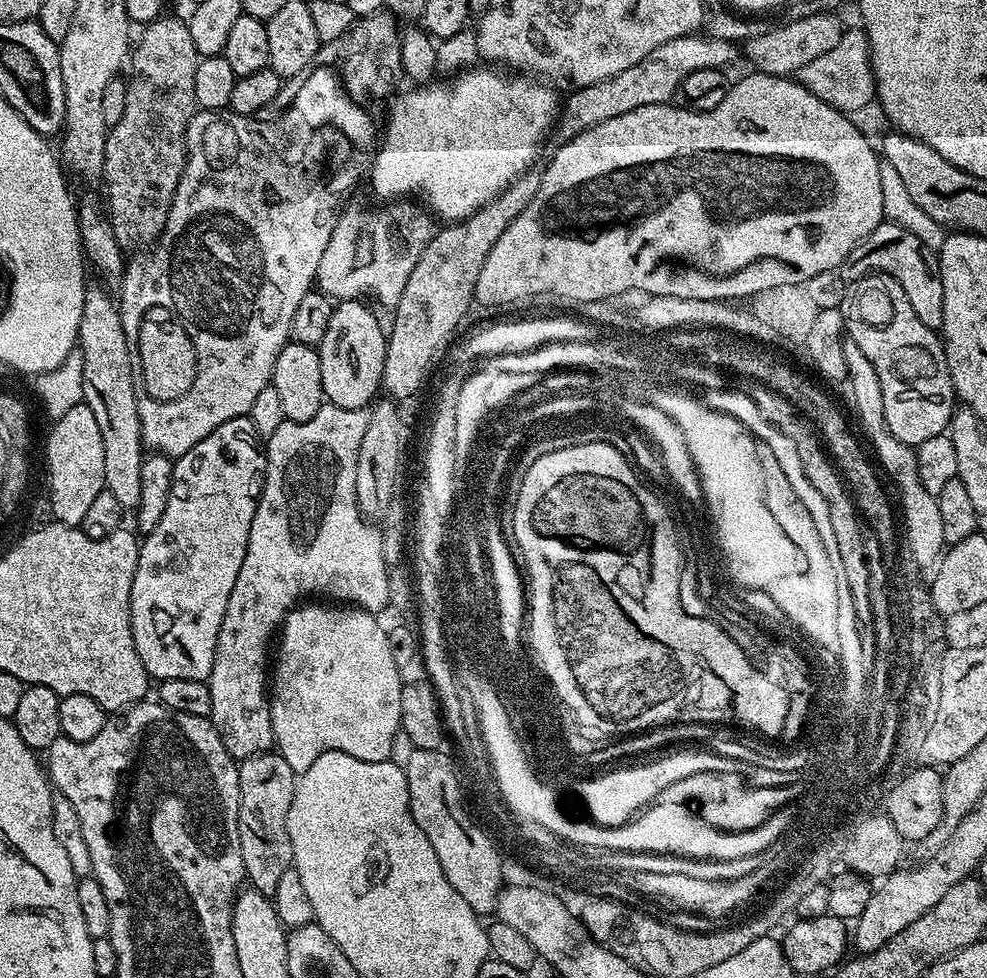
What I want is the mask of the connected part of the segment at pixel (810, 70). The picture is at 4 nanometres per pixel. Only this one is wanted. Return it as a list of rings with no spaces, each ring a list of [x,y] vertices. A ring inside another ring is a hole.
[[[856,26],[849,30],[841,31],[838,46],[827,54],[814,58],[814,62],[802,66],[798,74],[798,83],[805,88],[814,98],[822,98],[826,106],[845,114],[857,114],[868,103],[876,100],[876,79],[872,73],[872,55],[868,49],[868,35],[863,27]]]

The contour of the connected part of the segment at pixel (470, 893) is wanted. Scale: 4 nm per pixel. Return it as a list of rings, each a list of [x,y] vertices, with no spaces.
[[[414,749],[410,762],[404,767],[404,773],[410,790],[410,810],[414,814],[414,822],[418,822],[418,826],[422,826],[422,834],[430,838],[430,846],[434,846],[434,854],[438,854],[438,862],[442,862],[442,874],[446,874],[450,886],[462,894],[466,906],[470,906],[470,910],[474,910],[477,916],[484,918],[487,912],[495,913],[502,896],[500,887],[504,888],[506,884],[502,876],[502,852],[482,830],[472,827],[464,812],[461,812],[460,778],[455,776],[454,764],[444,759],[444,753]]]

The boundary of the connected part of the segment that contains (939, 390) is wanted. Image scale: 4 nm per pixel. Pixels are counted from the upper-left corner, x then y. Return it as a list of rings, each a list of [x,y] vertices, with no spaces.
[[[878,275],[878,283],[885,288],[885,293],[890,297],[894,305],[894,318],[886,322],[886,326],[866,326],[866,322],[854,322],[848,320],[846,324],[846,336],[849,341],[856,343],[856,348],[861,352],[863,359],[876,360],[878,366],[886,366],[890,360],[914,360],[914,368],[920,366],[920,370],[914,370],[914,376],[922,376],[920,380],[914,380],[914,386],[920,386],[920,394],[934,396],[934,408],[922,408],[922,426],[926,420],[928,432],[922,430],[922,436],[928,436],[926,441],[935,436],[945,435],[952,423],[952,413],[958,404],[958,397],[952,388],[950,370],[946,362],[943,339],[938,335],[937,329],[926,326],[914,314],[914,306],[910,306],[910,298],[906,298],[906,290],[894,282],[894,278]]]

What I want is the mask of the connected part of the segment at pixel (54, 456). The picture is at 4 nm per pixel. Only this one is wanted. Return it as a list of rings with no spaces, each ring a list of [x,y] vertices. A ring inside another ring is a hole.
[[[82,402],[75,407],[75,411],[69,411],[64,420],[60,421],[60,427],[55,429],[49,443],[53,469],[53,499],[56,500],[56,513],[51,519],[58,524],[80,528],[94,498],[98,498],[98,494],[105,491],[106,469],[102,433],[98,431],[94,410],[90,410]]]

